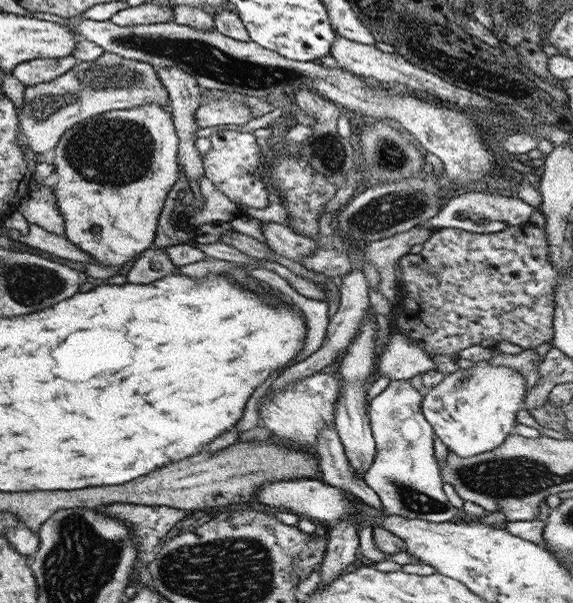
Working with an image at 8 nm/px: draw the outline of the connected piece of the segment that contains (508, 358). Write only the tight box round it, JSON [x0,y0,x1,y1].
[486,348,543,393]

